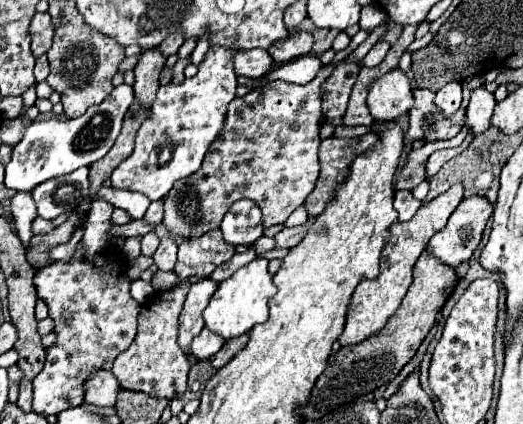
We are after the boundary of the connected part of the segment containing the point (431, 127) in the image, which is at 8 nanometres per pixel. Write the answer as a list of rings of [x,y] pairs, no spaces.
[[[476,75],[462,83],[463,101],[460,109],[450,117],[444,117],[442,111],[434,105],[434,93],[428,89],[416,89],[414,105],[410,109],[410,127],[406,131],[406,143],[414,141],[436,141],[452,139],[461,130],[470,93],[484,84],[482,75]]]

